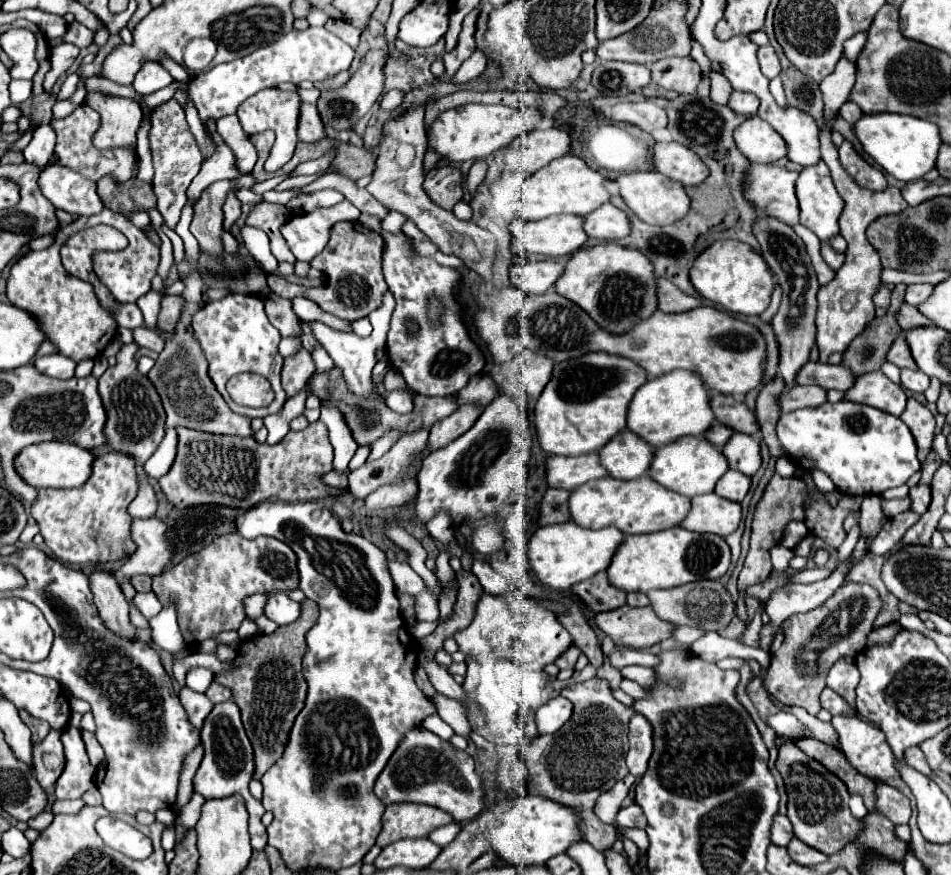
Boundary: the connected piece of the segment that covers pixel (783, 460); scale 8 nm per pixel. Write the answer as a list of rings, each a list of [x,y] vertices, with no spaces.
[[[779,457],[779,459],[777,459],[777,465],[775,465],[775,471],[777,471],[781,477],[793,477],[795,467],[793,467],[793,463],[789,463],[787,457]]]

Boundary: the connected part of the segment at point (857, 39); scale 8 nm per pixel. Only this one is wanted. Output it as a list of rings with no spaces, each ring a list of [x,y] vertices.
[[[857,33],[857,35],[853,35],[851,39],[847,39],[847,41],[843,43],[843,53],[845,53],[847,61],[855,63],[857,55],[861,53],[861,47],[865,45],[865,39],[867,39],[867,35],[865,35],[865,33]]]

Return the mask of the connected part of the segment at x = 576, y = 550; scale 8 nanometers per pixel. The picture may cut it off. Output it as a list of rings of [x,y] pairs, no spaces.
[[[567,521],[567,523],[537,527],[523,547],[523,557],[541,585],[553,591],[567,591],[571,585],[585,581],[599,571],[605,571],[623,539],[625,535],[621,535],[617,527],[591,531],[577,527],[573,521]]]

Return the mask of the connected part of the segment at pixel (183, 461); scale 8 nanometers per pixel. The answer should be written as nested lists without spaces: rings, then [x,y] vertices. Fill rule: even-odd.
[[[317,421],[303,431],[289,431],[285,439],[273,447],[255,443],[253,437],[237,439],[177,427],[179,451],[173,471],[159,479],[165,497],[177,509],[193,509],[199,505],[227,505],[237,509],[253,507],[265,499],[281,501],[313,501],[325,495],[339,495],[345,489],[333,489],[319,481],[319,475],[333,469],[333,447],[327,427]]]

